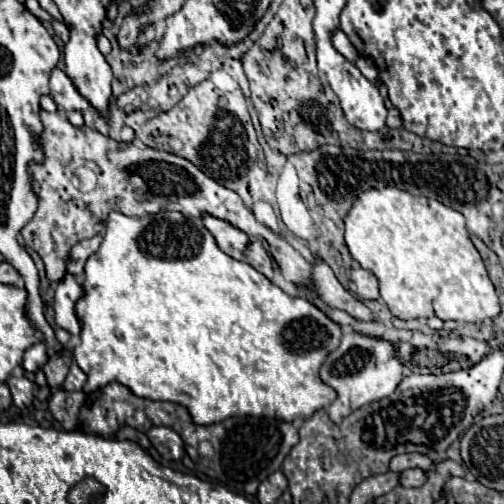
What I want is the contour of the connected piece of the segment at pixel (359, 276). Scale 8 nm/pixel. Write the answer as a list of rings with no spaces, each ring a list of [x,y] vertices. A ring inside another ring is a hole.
[[[356,265],[356,267],[352,267],[350,279],[354,281],[356,295],[360,299],[378,299],[380,297],[380,293],[378,293],[378,279],[370,271],[366,271],[366,269]]]

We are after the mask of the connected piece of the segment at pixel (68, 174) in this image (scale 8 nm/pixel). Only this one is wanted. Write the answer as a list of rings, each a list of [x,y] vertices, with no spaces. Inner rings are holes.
[[[42,109],[40,119],[42,119],[44,129],[38,135],[38,143],[44,153],[44,159],[40,163],[38,161],[30,163],[30,183],[38,199],[38,209],[32,221],[22,227],[20,235],[24,239],[24,245],[34,249],[42,257],[48,281],[58,283],[66,275],[70,249],[78,241],[98,235],[110,211],[120,211],[124,215],[134,217],[140,213],[158,213],[166,209],[184,211],[184,205],[188,207],[192,205],[192,217],[208,213],[208,215],[214,215],[218,219],[232,223],[234,227],[242,229],[248,237],[266,239],[272,247],[274,259],[280,261],[278,267],[286,281],[294,285],[304,285],[310,281],[312,265],[292,245],[288,245],[284,239],[274,235],[268,227],[264,227],[234,191],[206,177],[190,161],[178,155],[166,153],[166,151],[150,149],[150,147],[140,149],[134,143],[116,143],[88,127],[78,129],[70,125],[62,109],[54,113],[48,113]],[[82,165],[92,169],[98,177],[98,187],[92,193],[80,193],[70,183],[74,169]]]

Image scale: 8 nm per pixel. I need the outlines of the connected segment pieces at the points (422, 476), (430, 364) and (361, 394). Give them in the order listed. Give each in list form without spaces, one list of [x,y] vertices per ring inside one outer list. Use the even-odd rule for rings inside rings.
[[[406,469],[400,475],[400,483],[404,487],[420,487],[424,485],[424,481],[426,481],[426,471],[422,469]]]
[[[416,349],[414,351],[414,363],[422,369],[436,371],[436,369],[442,369],[446,363],[450,363],[450,359],[444,357],[440,349]]]
[[[346,331],[342,335],[340,347],[326,357],[320,369],[320,377],[338,393],[328,413],[334,423],[340,423],[346,415],[350,415],[350,411],[356,411],[362,405],[368,405],[372,401],[378,401],[394,393],[394,389],[404,379],[404,365],[398,357],[398,349],[394,343],[378,339],[378,337],[362,335],[356,331]]]

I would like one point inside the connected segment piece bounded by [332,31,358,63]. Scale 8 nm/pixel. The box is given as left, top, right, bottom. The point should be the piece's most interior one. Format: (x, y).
(340, 41)

